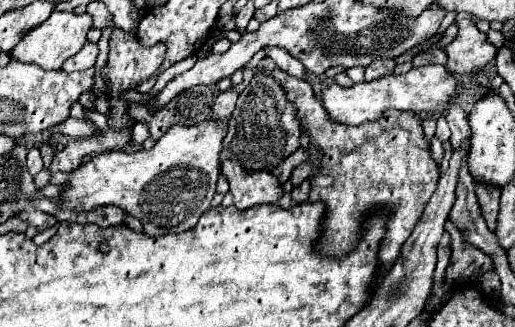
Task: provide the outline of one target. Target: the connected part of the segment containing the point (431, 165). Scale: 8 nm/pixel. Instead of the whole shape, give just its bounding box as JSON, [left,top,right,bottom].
[254,56,438,278]

